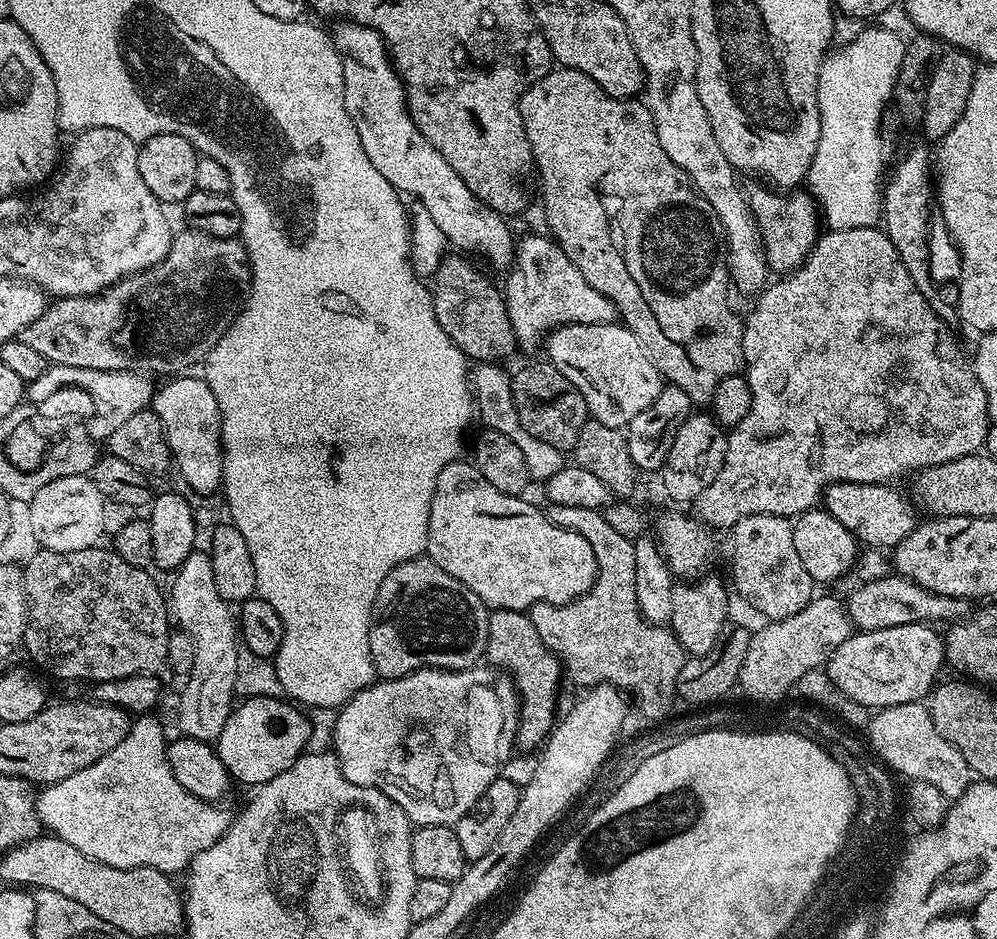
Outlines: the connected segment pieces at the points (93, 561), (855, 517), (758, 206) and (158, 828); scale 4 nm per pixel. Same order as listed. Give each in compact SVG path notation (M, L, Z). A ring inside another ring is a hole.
M104 546L76 551L40 548L23 569L27 626L22 646L46 671L62 680L92 678L95 683L140 675L155 676L164 682L173 679L169 662L170 608L147 569L130 565L113 549L106 550Z
M838 482L824 490L822 497L823 511L829 512L861 545L869 544L872 548L895 549L916 529L917 509L907 495L904 496L891 483L859 484L858 482Z
M768 186L748 188L748 205L756 219L760 237L764 243L764 253L768 267L773 273L787 274L796 271L804 259L812 253L822 232L822 220L818 215L818 205L811 195L804 190L792 190L781 194Z
M140 714L131 721L128 729L128 737L122 742L118 742L118 746L114 750L110 750L110 754L106 754L102 758L98 758L96 764L91 764L86 770L78 770L78 774L70 774L70 778L66 778L57 784L49 784L36 797L36 817L39 818L41 825L51 835L62 838L66 842L70 842L70 846L82 850L84 856L94 858L98 862L102 862L106 866L118 866L119 868L153 868L165 874L173 874L172 872L183 873L185 869L191 865L192 860L202 850L206 850L210 846L214 846L214 842L218 842L220 838L225 836L228 828L231 826L234 816L230 811L220 808L219 803L209 802L207 800L199 800L194 794L190 794L178 782L178 778L174 778L172 767L168 760L168 737L164 734L164 728L155 720L155 715Z

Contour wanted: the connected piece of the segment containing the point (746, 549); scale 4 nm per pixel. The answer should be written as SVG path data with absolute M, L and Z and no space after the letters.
M754 514L753 516L747 516L746 518L742 518L730 530L730 536L732 536L732 580L733 580L733 581L731 580L731 583L734 585L734 588L735 588L734 583L736 583L736 588L738 591L740 591L741 598L744 600L749 600L749 602L752 603L753 606L756 607L757 610L760 611L761 614L765 616L763 619L768 622L771 622L773 620L781 620L782 618L790 618L790 614L798 614L798 610L802 610L814 598L814 591L812 592L812 588L814 588L814 582L810 578L810 574L806 574L806 566L802 566L802 558L798 558L798 550L794 550L794 534L792 533L792 526L793 521L786 516L771 516L770 514Z

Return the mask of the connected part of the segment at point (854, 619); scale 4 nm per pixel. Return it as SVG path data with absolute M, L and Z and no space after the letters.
M891 574L892 576L880 576L877 580L868 580L865 584L860 584L852 593L846 596L846 607L848 619L852 622L853 629L862 632L873 632L874 630L886 630L894 626L906 626L907 624L928 624L936 622L932 620L948 620L956 622L967 617L970 612L969 601L962 598L950 598L946 594L934 594L922 586L918 586L906 576Z

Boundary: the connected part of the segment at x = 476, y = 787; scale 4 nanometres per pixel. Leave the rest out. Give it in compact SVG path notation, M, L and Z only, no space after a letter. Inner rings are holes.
M477 666L475 668L463 668L457 672L451 672L445 668L420 668L408 676L397 680L381 679L379 682L364 688L352 700L349 700L343 708L335 713L336 729L332 732L332 740L336 743L334 754L340 763L342 774L350 778L360 778L363 772L376 772L375 783L382 786L382 791L387 794L398 806L402 806L405 814L412 819L413 825L423 826L425 824L446 824L454 826L482 798L486 786L498 779L496 767L500 764L500 752L508 756L516 744L516 727L520 721L520 698L516 690L516 684L507 672L501 672L495 666Z

